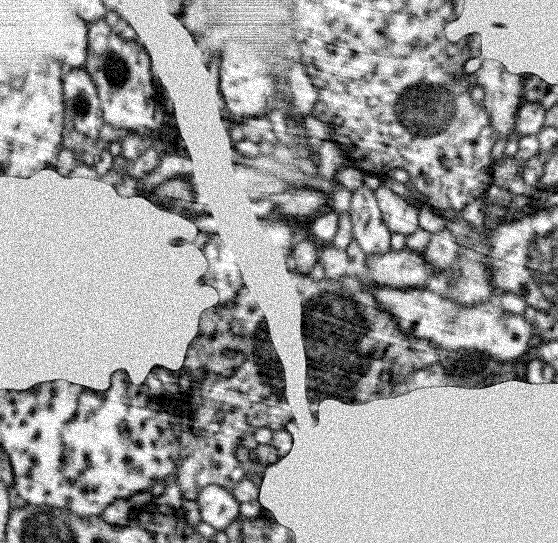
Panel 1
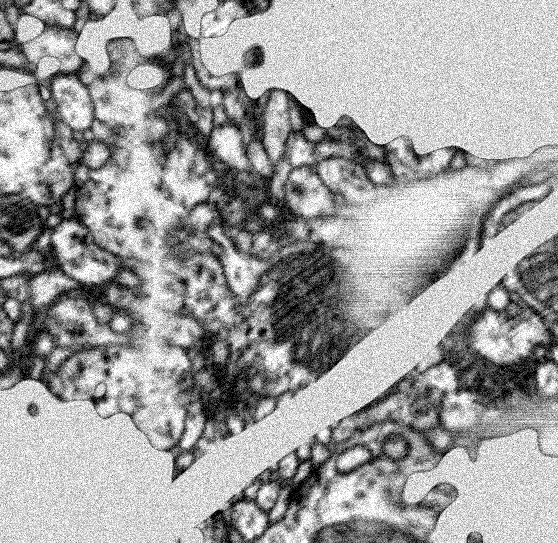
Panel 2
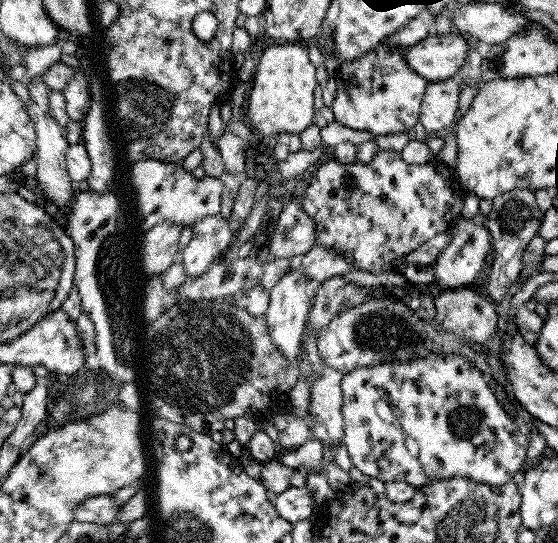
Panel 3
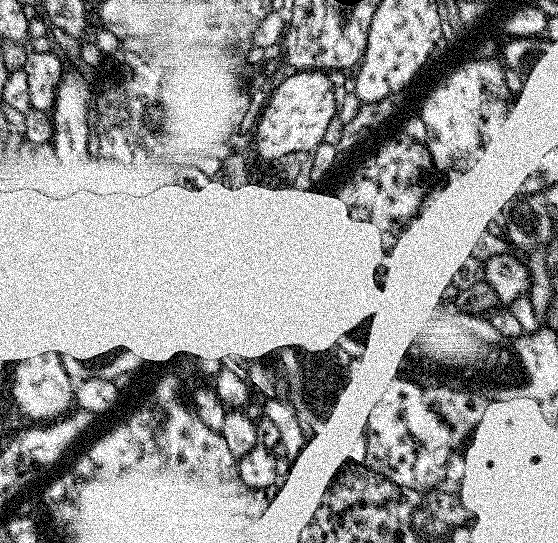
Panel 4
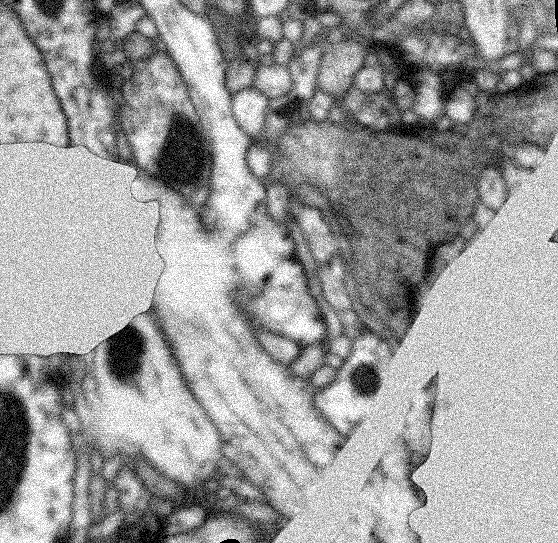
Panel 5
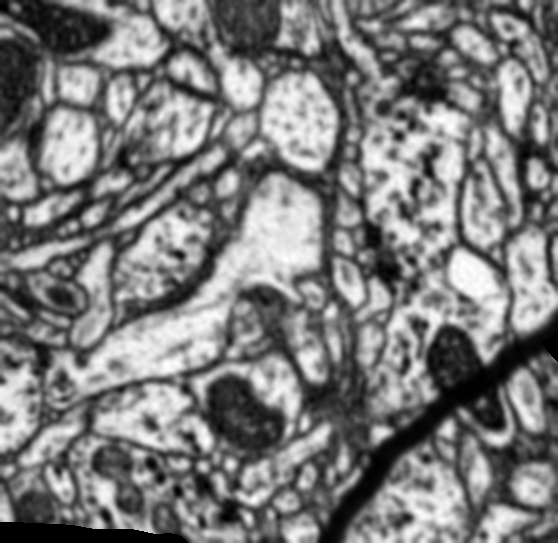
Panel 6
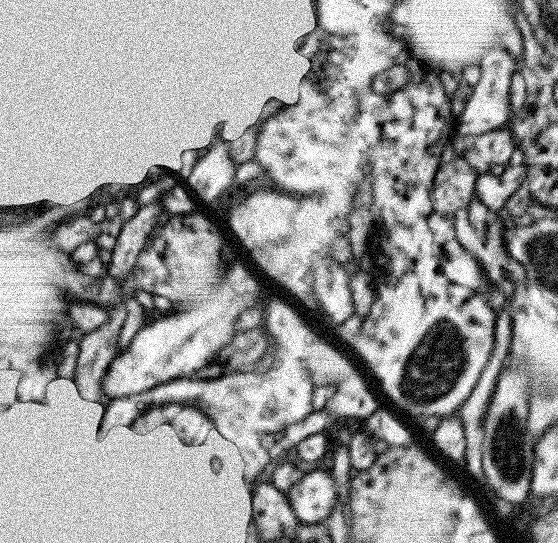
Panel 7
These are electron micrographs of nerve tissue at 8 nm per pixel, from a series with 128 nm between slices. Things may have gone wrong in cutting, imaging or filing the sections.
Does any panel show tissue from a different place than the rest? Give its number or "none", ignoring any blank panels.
5

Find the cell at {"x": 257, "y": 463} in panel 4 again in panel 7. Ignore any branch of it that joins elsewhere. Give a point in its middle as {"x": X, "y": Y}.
{"x": 311, "y": 498}

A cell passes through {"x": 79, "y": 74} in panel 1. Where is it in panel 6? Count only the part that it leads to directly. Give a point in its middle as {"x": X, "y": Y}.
{"x": 118, "y": 94}

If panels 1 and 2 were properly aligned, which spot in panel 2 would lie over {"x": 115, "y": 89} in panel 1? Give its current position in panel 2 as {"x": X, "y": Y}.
{"x": 104, "y": 84}

